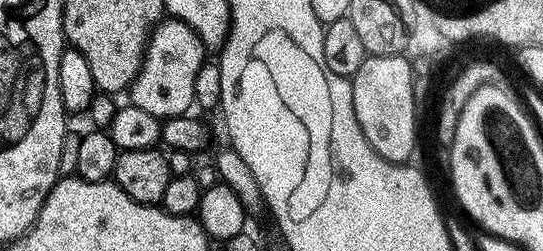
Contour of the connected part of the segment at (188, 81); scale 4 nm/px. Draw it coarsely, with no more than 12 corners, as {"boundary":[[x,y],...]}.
{"boundary":[[160,22],[130,104],[161,119],[196,105],[206,50],[194,27]]}

